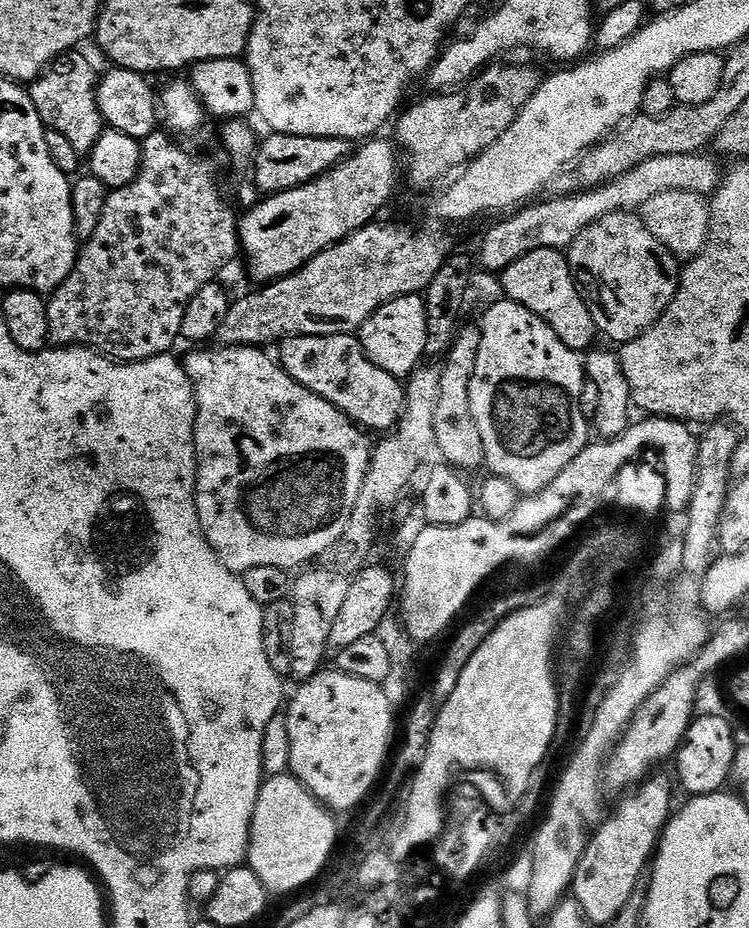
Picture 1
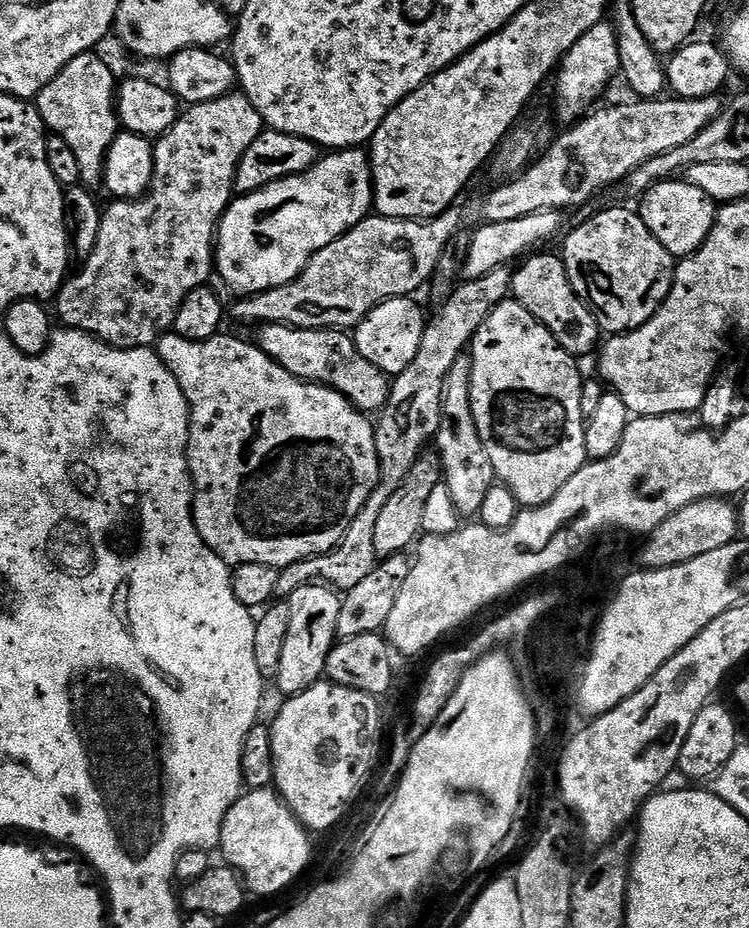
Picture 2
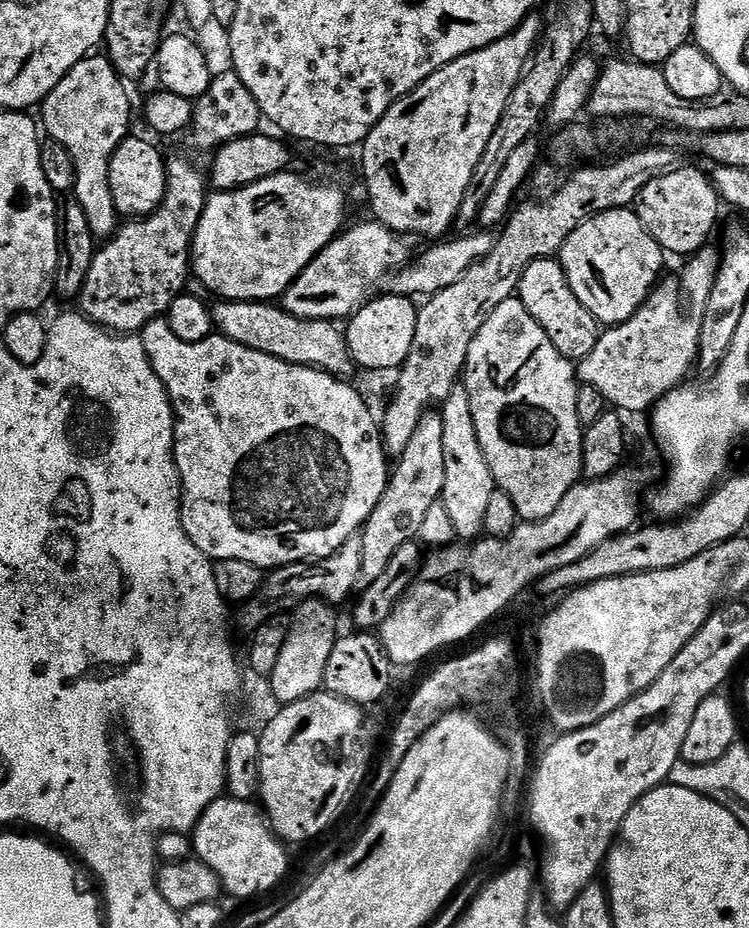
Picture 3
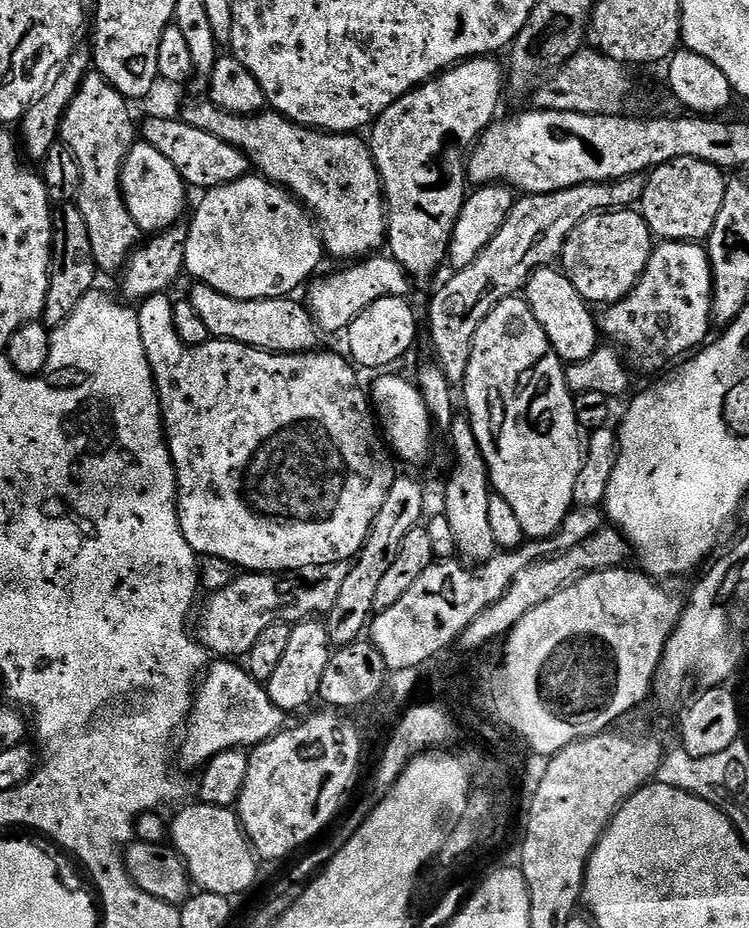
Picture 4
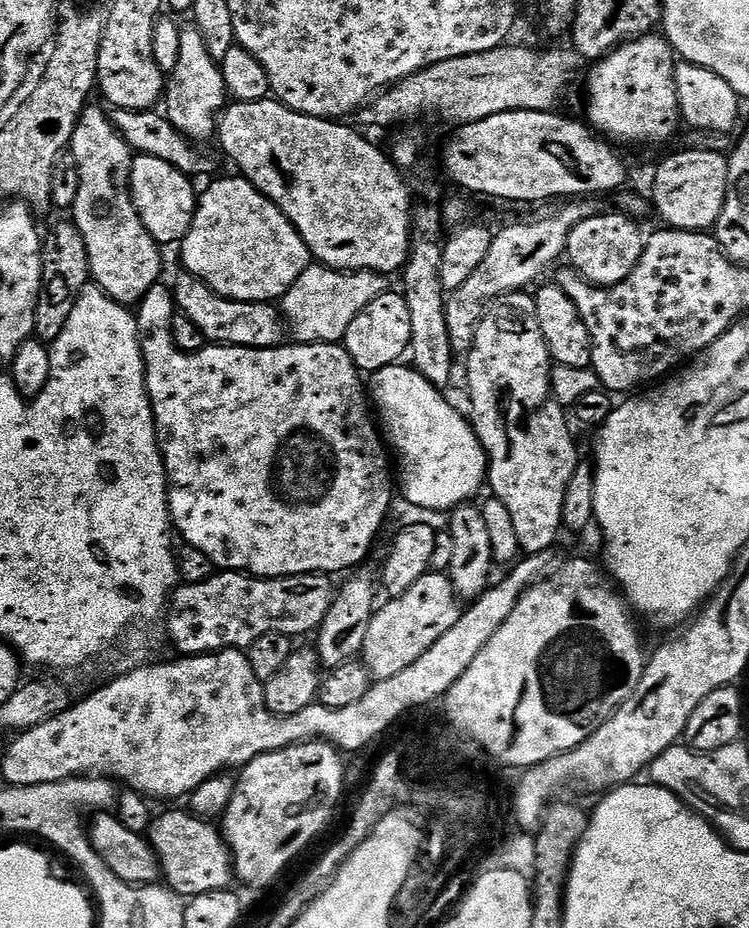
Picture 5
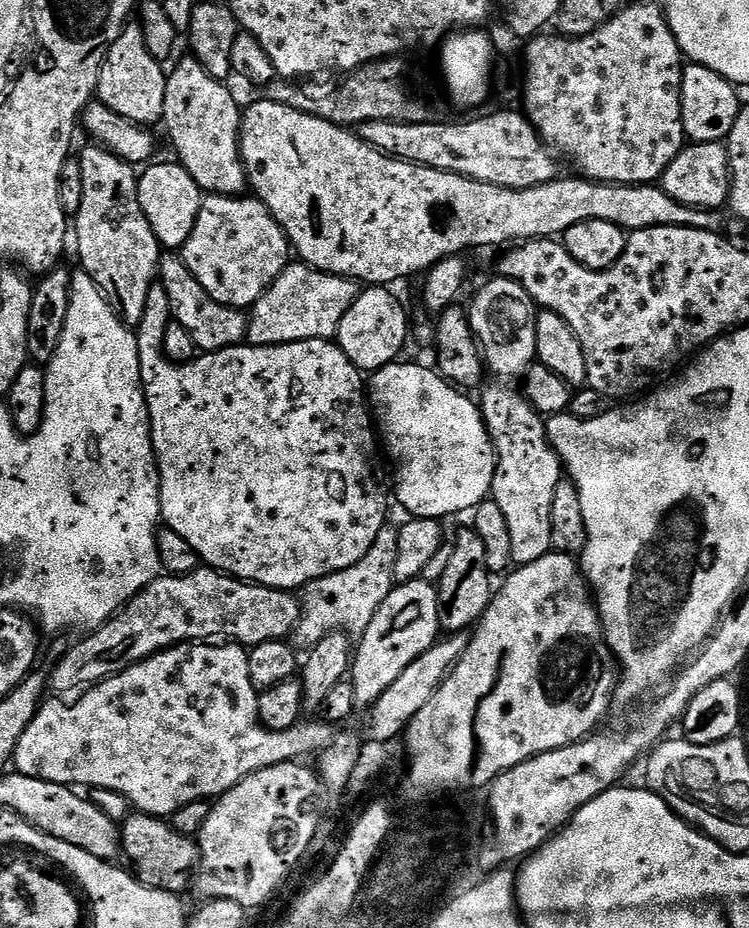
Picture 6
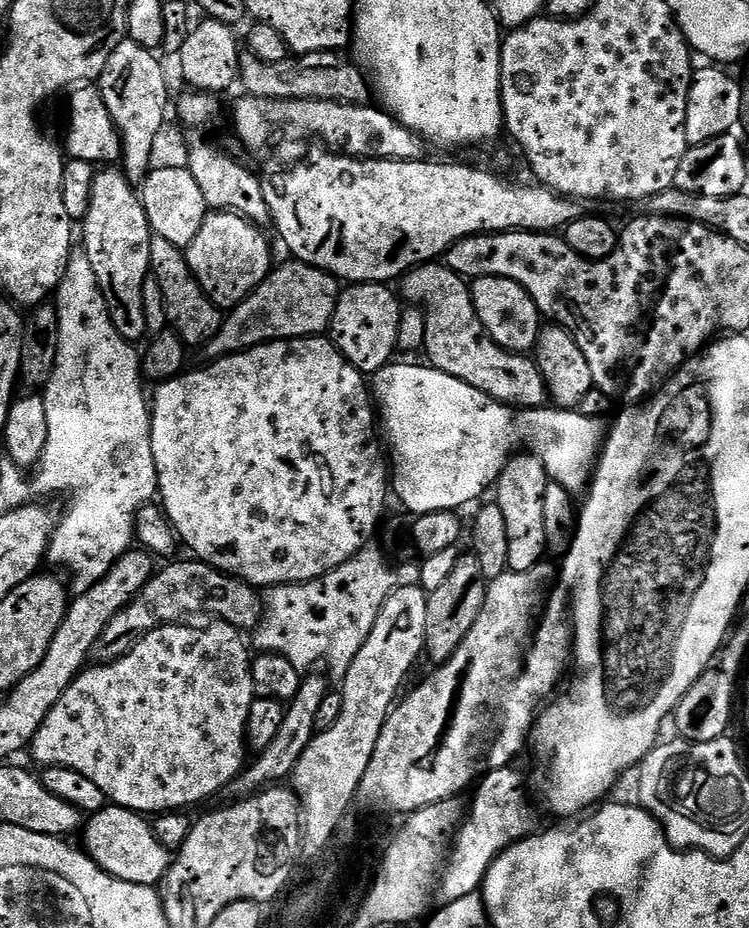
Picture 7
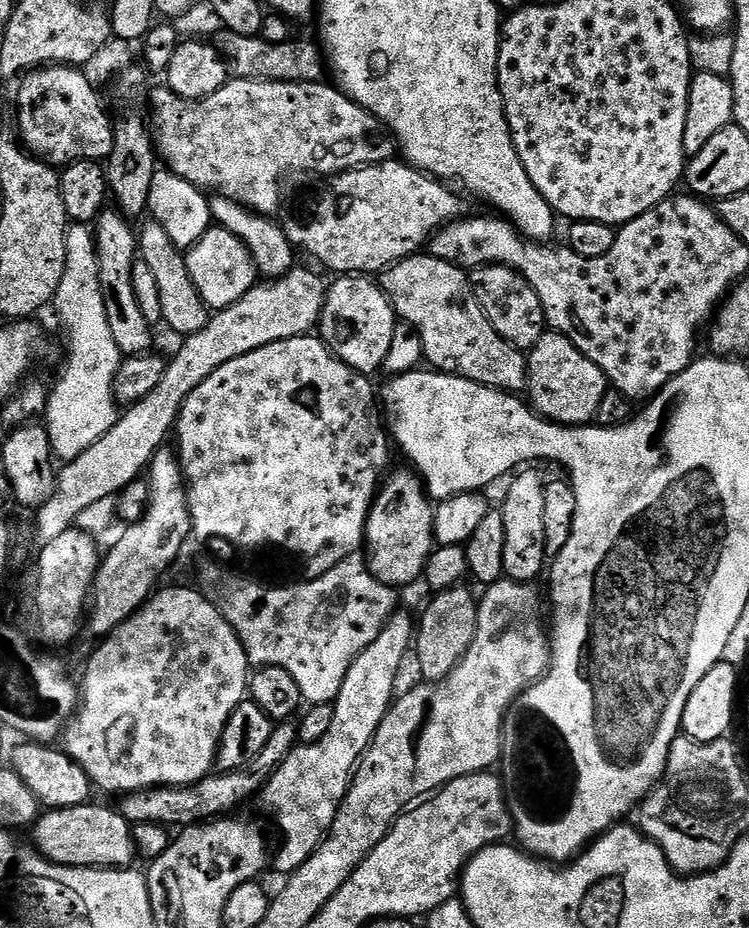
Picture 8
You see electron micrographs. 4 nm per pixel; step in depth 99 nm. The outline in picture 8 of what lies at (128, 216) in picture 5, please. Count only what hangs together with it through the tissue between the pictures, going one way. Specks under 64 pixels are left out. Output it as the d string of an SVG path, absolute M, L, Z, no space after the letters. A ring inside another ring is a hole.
M119 210L101 212L94 224L98 278L102 282L102 302L106 302L106 322L110 322L110 334L114 334L114 342L118 342L118 350L125 357L151 353L154 332L153 325L146 322L146 314L142 314L142 306L138 306L138 294L134 294L138 232L128 224L131 224L129 217Z

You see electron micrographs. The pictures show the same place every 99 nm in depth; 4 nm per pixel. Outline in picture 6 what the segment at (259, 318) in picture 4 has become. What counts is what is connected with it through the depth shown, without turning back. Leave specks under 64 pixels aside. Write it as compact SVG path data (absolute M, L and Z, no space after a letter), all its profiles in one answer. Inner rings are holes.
M168 250L160 257L160 271L158 283L166 286L166 298L170 298L170 310L172 319L186 326L187 332L191 334L201 353L221 352L224 348L234 348L245 343L248 334L248 322L250 319L247 311L231 308L222 302L218 302L190 274L183 255Z

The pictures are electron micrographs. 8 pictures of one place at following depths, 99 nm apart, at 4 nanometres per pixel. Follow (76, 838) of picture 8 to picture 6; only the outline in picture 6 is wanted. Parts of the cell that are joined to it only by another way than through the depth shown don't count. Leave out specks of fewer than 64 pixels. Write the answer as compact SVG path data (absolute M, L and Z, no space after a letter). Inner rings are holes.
M136 812L123 821L120 842L136 879L163 892L184 894L187 888L189 891L198 868L198 844L193 837L182 835L167 819Z

